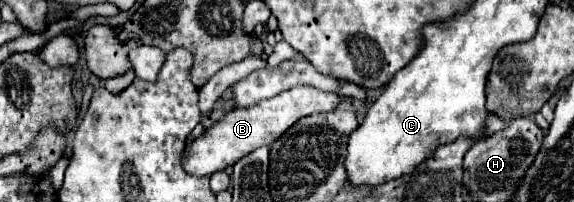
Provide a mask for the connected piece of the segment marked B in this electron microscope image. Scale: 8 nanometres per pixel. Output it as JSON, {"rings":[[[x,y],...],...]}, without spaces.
{"rings":[[[296,86],[254,106],[232,108],[230,112],[226,112],[224,118],[220,118],[208,130],[194,138],[194,142],[184,150],[182,168],[192,176],[212,176],[218,170],[226,170],[226,166],[234,166],[240,158],[244,158],[252,150],[264,144],[272,144],[300,118],[312,116],[316,112],[330,112],[338,104],[340,96],[338,94],[334,96],[334,92],[322,92],[312,86]]]}

